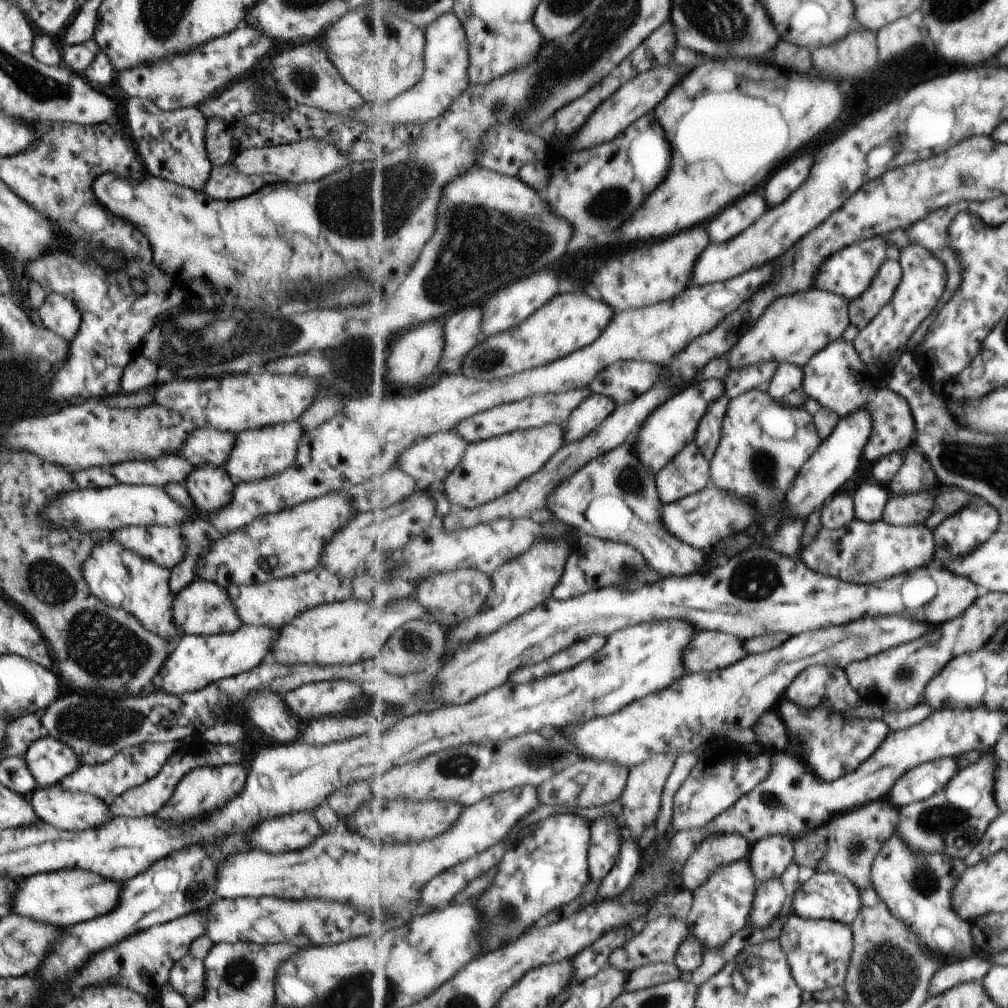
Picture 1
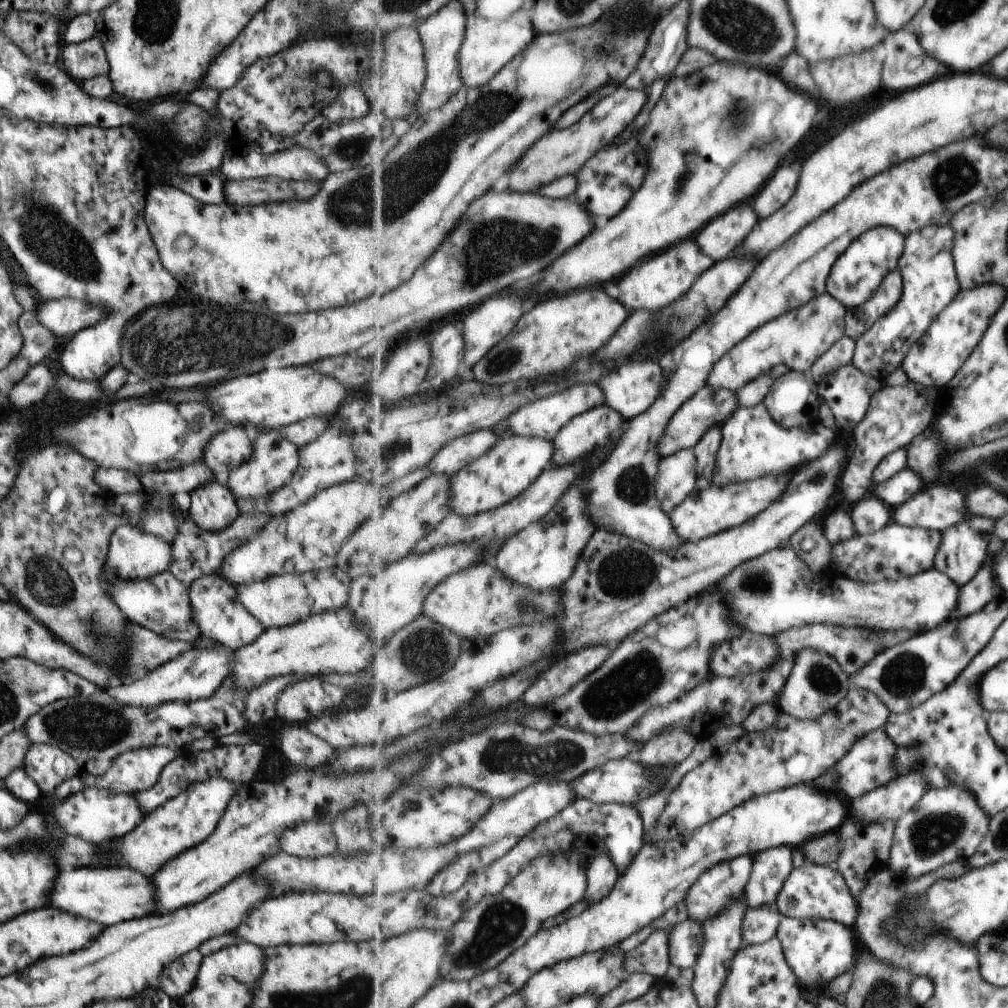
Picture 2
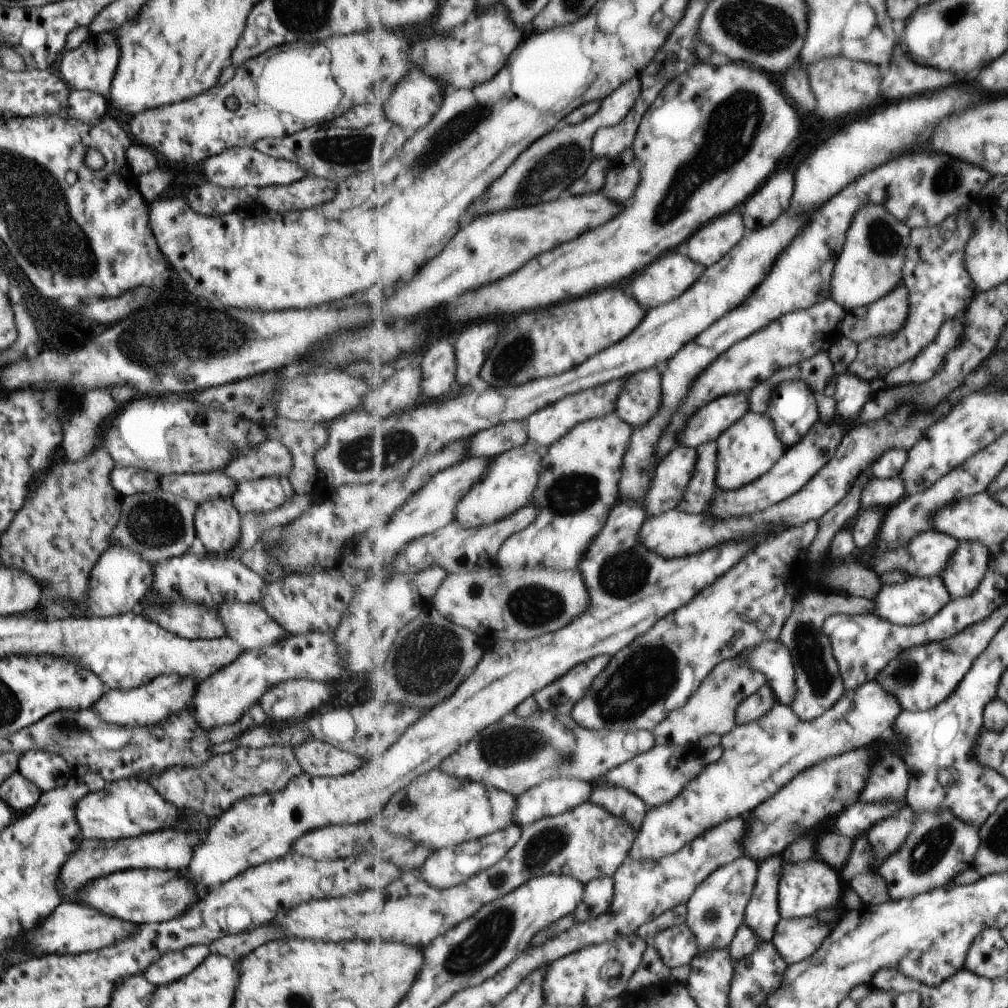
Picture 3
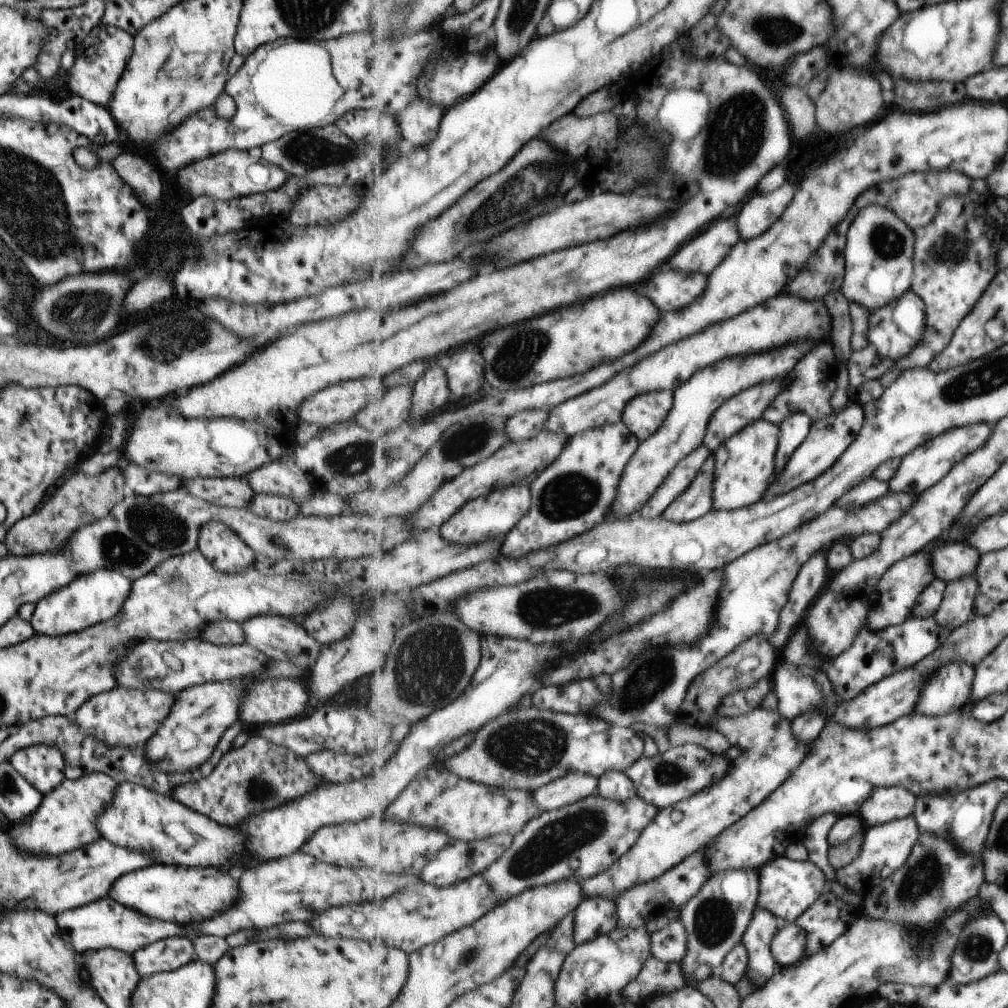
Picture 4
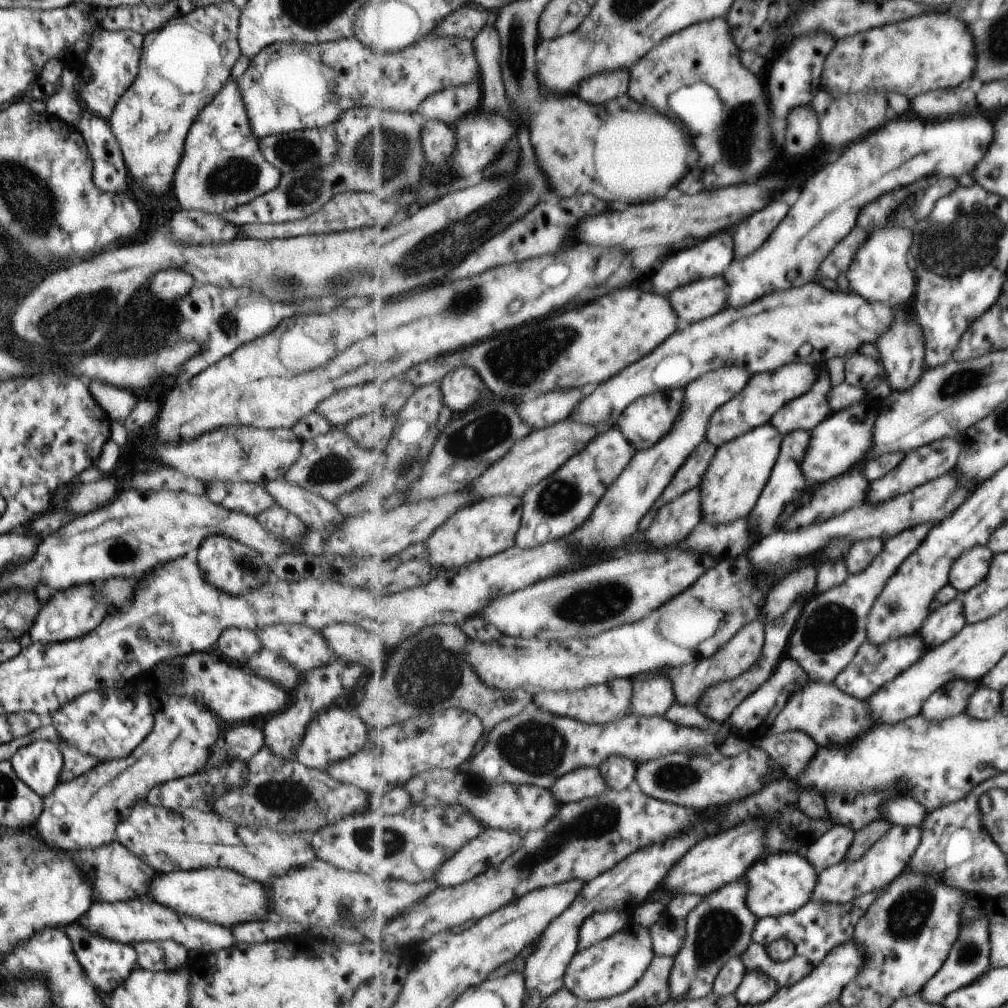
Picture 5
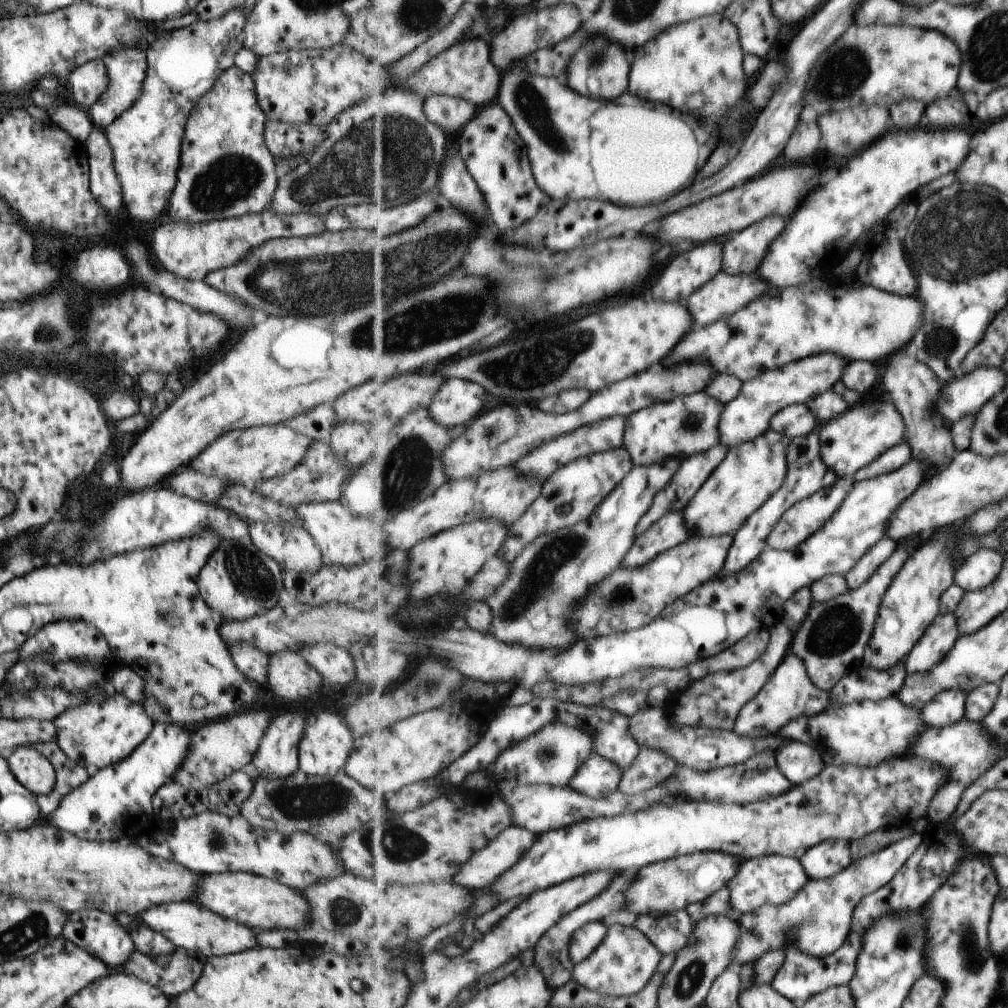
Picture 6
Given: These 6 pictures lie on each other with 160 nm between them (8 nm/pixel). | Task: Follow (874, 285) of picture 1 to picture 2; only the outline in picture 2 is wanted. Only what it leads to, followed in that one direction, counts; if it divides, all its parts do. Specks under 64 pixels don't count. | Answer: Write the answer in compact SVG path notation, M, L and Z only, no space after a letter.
M900 270L891 272L873 297L859 308L848 308L846 335L857 341L881 318L889 316L903 297L904 281Z

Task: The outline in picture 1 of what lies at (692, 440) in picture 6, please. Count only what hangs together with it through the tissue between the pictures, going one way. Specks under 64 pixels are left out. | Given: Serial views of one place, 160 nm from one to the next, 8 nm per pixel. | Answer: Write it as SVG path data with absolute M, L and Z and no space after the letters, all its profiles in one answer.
M619 361L610 367L603 369L597 378L590 384L593 393L599 393L611 397L616 406L623 406L633 402L642 394L648 393L658 382L659 372L655 364L647 361Z

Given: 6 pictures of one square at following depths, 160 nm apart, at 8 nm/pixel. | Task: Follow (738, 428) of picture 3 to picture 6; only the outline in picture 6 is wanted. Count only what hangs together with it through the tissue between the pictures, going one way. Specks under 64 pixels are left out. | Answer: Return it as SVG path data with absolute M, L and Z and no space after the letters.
M767 430L751 442L730 448L727 458L711 474L685 510L685 522L691 536L725 536L737 534L761 506L776 494L787 478L787 450L791 439L775 430Z

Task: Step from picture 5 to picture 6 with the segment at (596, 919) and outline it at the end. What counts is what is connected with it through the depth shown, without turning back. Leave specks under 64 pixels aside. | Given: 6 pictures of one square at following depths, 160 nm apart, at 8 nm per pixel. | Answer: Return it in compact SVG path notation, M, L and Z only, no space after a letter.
M598 921L577 930L573 936L570 950L571 960L574 964L579 964L579 962L589 958L603 944L607 934L609 934L609 927L605 926L602 921Z

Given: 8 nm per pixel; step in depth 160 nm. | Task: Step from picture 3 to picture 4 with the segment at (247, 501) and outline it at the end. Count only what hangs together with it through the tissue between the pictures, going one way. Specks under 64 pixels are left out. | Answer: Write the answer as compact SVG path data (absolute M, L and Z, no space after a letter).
M255 493L246 507L253 514L272 521L288 521L299 516L299 506L287 497Z

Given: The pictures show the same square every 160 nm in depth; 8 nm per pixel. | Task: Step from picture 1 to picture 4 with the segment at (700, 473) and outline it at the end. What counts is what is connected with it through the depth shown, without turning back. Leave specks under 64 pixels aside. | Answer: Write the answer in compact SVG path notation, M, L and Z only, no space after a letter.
M701 445L687 458L684 458L640 513L648 519L661 517L677 500L677 497L681 496L691 486L712 454L707 446Z

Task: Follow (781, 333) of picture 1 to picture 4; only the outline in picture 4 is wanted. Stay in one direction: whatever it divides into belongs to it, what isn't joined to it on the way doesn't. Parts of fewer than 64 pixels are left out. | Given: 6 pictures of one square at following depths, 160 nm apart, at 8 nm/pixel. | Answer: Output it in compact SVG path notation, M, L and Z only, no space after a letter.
M819 343L793 346L777 354L739 355L726 358L724 361L719 361L717 365L709 366L709 370L699 370L687 384L677 388L674 391L675 401L672 412L669 413L664 425L652 437L641 441L631 464L625 469L619 494L605 520L629 521L633 514L641 512L660 486L668 480L668 476L677 468L677 465L704 444L709 421L721 405L752 386L789 377L801 358L815 346L819 346Z

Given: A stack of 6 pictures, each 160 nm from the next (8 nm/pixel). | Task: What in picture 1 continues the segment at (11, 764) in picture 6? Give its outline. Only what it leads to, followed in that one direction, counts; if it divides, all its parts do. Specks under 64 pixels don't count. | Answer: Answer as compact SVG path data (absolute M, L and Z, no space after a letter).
M41 734L26 748L23 759L41 789L59 785L80 765L69 745Z

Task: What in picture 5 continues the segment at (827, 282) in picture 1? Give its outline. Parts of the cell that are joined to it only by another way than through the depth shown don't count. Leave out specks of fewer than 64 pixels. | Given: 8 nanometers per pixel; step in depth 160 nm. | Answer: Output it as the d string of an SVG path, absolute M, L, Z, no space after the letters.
M909 227L875 229L861 245L855 260L849 267L849 288L870 301L883 301L892 307L909 305L916 292L916 271L909 256L914 242L914 231Z

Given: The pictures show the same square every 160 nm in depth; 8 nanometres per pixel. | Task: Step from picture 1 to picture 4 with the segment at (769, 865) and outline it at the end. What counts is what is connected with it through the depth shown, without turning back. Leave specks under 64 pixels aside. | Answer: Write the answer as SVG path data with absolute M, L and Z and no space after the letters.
M757 908L742 942L749 953L746 976L759 989L767 985L768 980L779 970L779 964L772 953L772 942L780 931L781 921L767 909L761 911Z

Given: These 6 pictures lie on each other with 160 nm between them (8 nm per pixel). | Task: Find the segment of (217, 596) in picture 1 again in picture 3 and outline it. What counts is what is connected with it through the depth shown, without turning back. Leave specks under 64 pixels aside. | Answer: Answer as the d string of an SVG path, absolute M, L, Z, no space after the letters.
M224 602L215 610L225 627L225 636L235 640L245 651L275 645L289 634L259 605Z

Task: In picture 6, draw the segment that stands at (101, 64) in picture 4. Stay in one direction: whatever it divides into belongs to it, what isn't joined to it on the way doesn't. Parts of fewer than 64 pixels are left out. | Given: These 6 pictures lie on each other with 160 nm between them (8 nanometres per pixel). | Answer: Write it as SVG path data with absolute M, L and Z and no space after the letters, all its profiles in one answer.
M115 48L115 50L105 50L100 60L105 66L107 74L107 88L105 92L91 104L86 111L89 112L89 119L92 125L101 129L107 127L123 110L127 110L141 92L141 84L145 79L146 58L144 52L137 48Z

